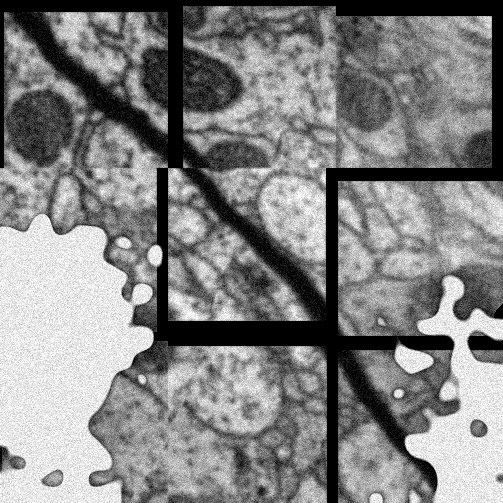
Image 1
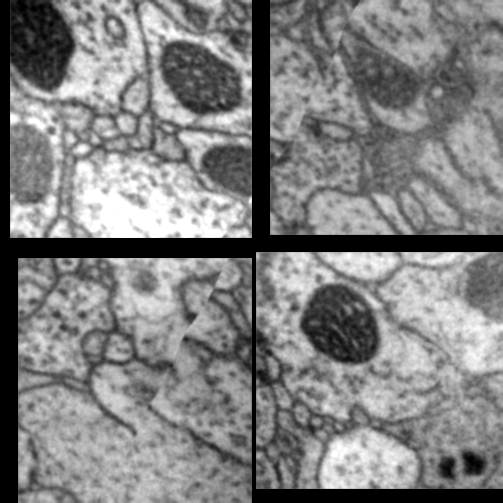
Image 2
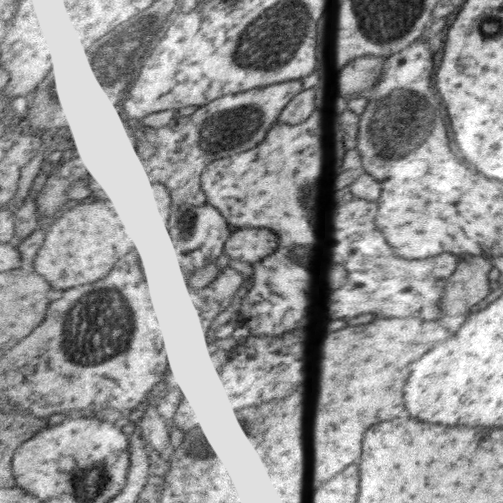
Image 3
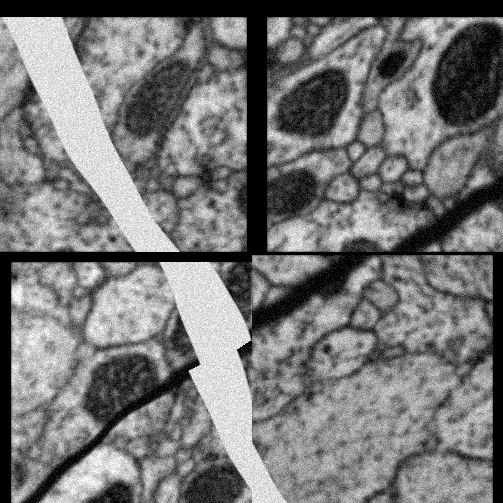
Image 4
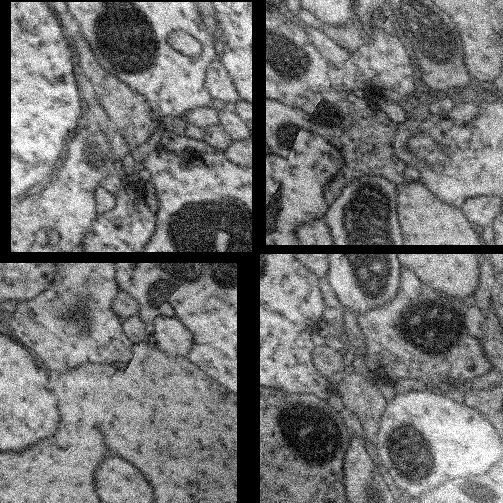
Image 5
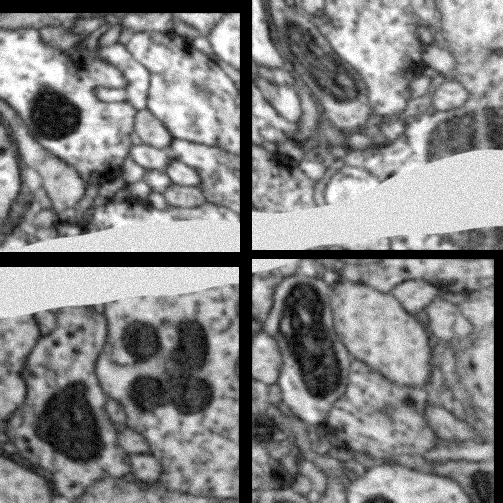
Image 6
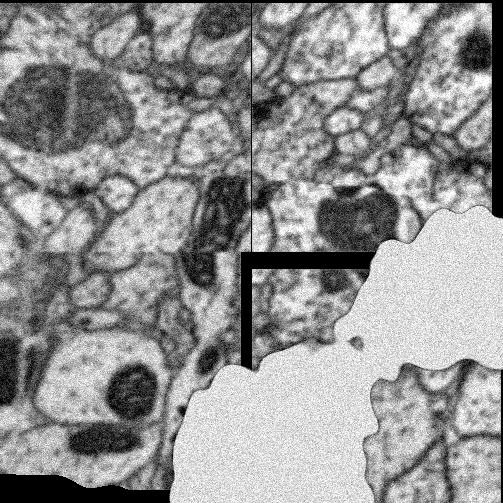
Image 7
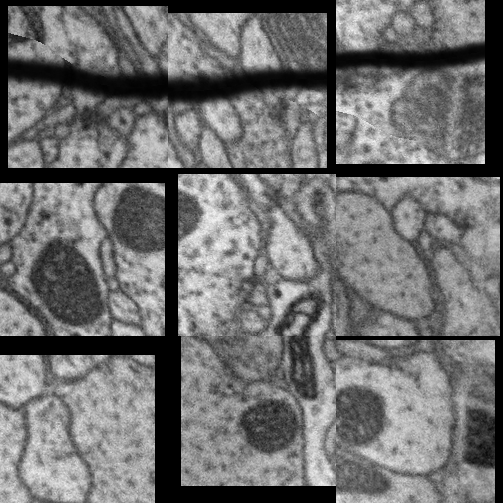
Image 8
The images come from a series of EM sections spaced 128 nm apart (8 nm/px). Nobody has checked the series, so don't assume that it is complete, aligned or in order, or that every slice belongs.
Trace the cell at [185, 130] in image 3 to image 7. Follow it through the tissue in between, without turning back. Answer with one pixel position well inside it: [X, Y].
[284, 141]

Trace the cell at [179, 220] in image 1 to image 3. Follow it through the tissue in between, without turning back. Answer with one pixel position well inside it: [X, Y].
[245, 246]

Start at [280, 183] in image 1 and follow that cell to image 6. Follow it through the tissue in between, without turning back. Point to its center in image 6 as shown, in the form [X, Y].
[374, 330]

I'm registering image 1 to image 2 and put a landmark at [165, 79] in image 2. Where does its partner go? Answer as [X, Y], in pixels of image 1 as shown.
[145, 88]

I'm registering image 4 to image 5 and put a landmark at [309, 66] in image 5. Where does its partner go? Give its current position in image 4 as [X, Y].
[287, 111]

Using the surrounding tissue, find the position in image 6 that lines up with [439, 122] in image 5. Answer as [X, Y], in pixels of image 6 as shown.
[364, 163]

